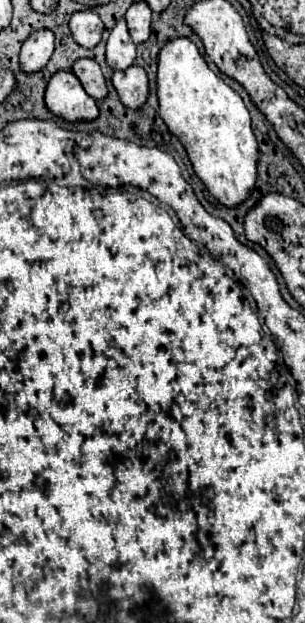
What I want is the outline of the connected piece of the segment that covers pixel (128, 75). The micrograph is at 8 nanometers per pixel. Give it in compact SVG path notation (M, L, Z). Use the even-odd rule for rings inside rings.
M130 66L122 72L114 72L112 86L128 108L140 108L148 98L148 76L142 66Z

